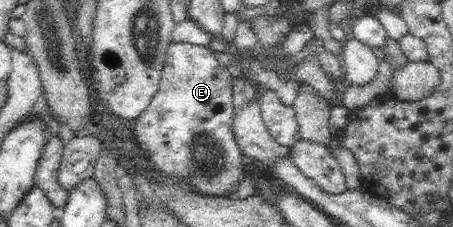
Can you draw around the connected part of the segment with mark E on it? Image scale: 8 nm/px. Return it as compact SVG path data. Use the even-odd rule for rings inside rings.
M172 42L167 46L165 64L160 76L158 92L150 106L134 122L128 136L144 150L147 160L156 170L178 178L189 178L189 189L201 194L232 196L233 185L239 185L244 176L243 152L232 132L235 107L232 104L234 77L228 67L220 64L210 47L188 42Z

